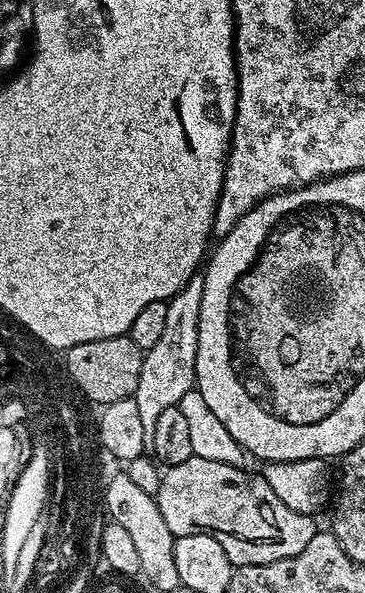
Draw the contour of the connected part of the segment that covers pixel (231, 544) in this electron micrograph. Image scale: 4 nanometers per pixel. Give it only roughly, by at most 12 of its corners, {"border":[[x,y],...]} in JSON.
{"border":[[192,455],[155,498],[173,536],[234,566],[302,554],[315,519],[263,475]]}

